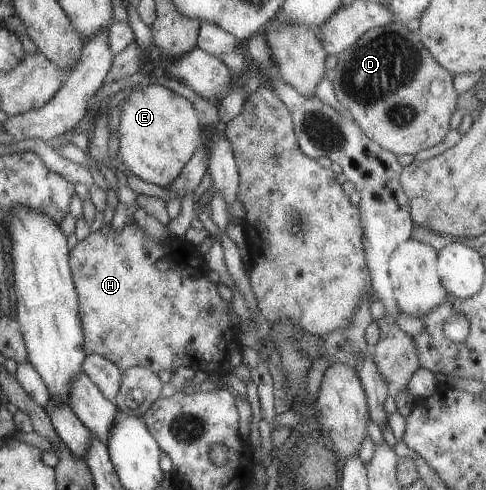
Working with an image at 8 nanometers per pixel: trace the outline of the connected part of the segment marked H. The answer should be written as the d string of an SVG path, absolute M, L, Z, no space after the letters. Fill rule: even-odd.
M129 217L120 230L113 229L110 224L103 224L100 229L94 232L91 231L83 240L77 241L73 249L68 252L68 265L70 266L72 283L78 298L82 349L86 355L94 354L102 356L104 359L109 359L109 362L117 366L120 371L124 371L129 367L142 366L157 374L161 370L174 371L179 366L190 366L194 370L206 372L209 377L214 379L226 376L235 365L242 362L241 344L237 337L238 332L232 331L231 318L228 313L231 308L216 293L216 284L212 284L207 279L209 271L205 268L205 263L201 253L198 251L198 247L191 246L189 242L185 242L183 237L168 236L163 240L153 240L139 228L133 217ZM160 258L165 258L168 262L168 268L164 272L159 272L154 265L154 262Z

